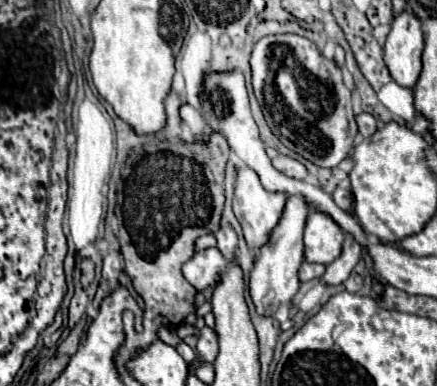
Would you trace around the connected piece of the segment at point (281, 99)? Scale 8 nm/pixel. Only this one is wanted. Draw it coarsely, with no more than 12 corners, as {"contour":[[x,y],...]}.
{"contour":[[263,37],[253,89],[273,135],[333,169],[357,135],[341,69]]}

